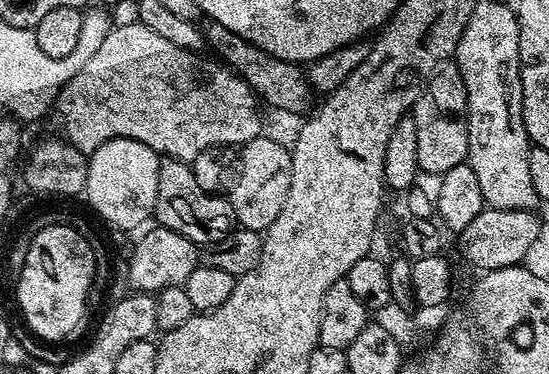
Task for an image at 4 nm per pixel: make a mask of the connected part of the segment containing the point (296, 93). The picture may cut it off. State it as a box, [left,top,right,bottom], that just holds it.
[204,22,312,114]

